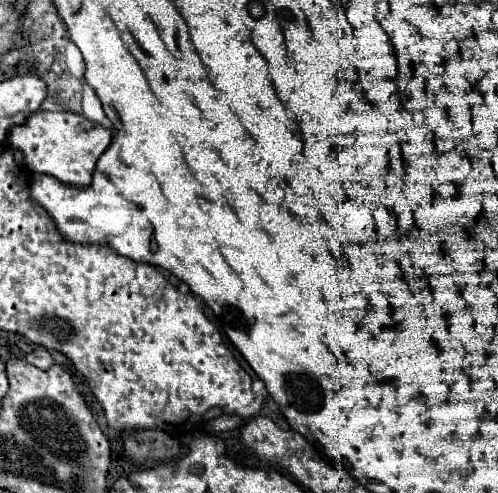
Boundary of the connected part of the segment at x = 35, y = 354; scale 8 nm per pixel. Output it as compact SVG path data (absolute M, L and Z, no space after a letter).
M36 348L36 350L28 352L28 354L24 356L24 360L30 362L32 366L40 368L40 370L48 370L48 368L54 364L54 360L52 360L52 356L48 354L46 348Z

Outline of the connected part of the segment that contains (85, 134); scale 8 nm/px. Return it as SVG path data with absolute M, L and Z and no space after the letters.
M34 112L20 126L12 126L6 144L20 150L32 172L54 176L70 186L90 186L94 166L100 154L110 146L112 134L80 114L70 112Z

